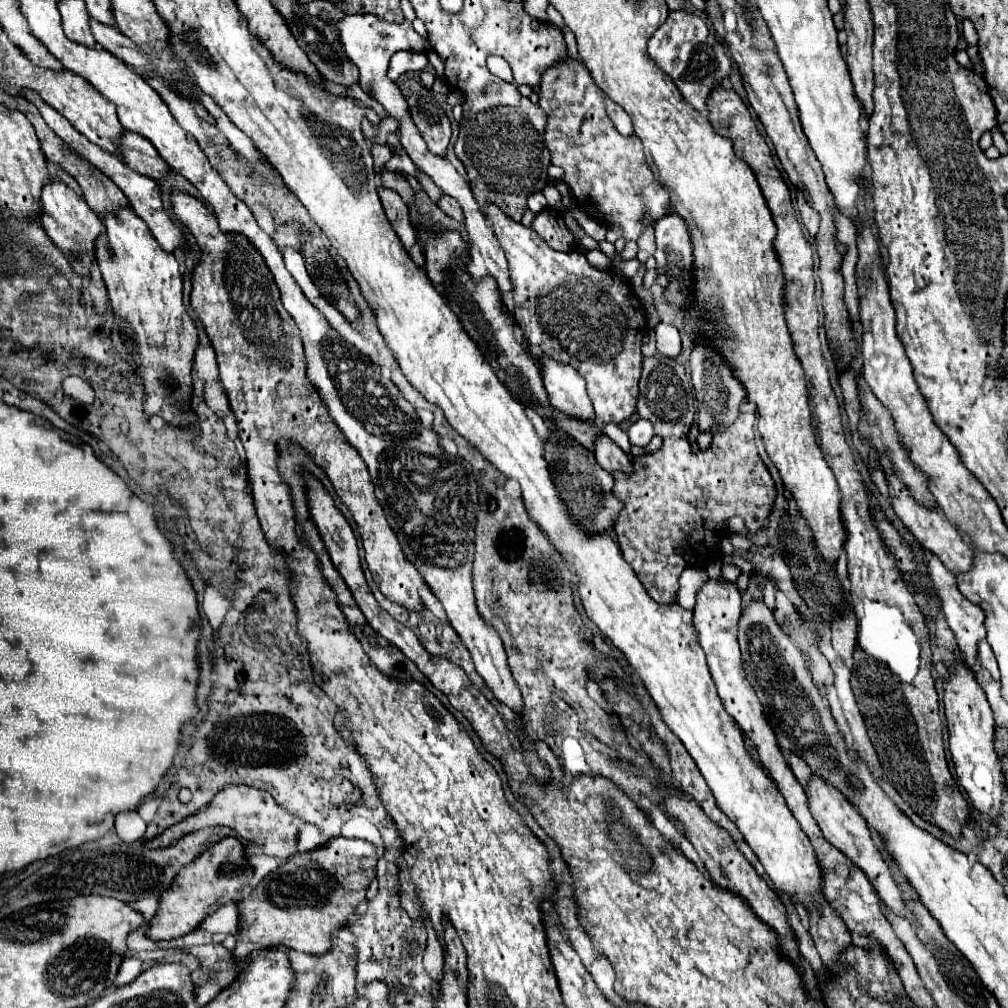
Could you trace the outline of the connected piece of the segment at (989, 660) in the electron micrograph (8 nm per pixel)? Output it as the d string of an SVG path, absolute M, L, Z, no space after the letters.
M986 640L978 642L978 662L992 674L994 680L1000 680L1000 670L998 670L994 652L992 652L992 648L990 648L990 644Z

